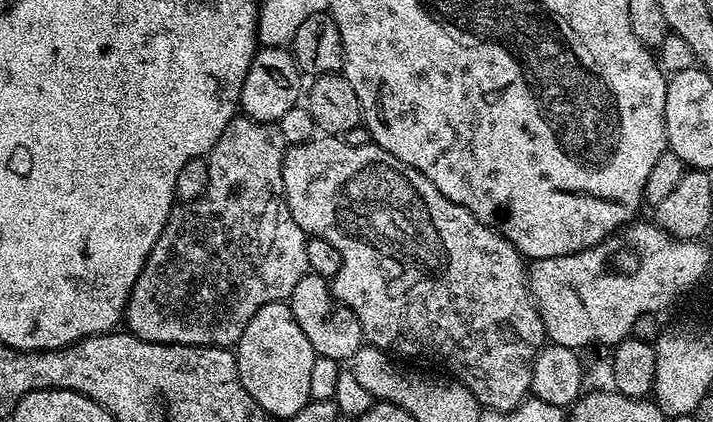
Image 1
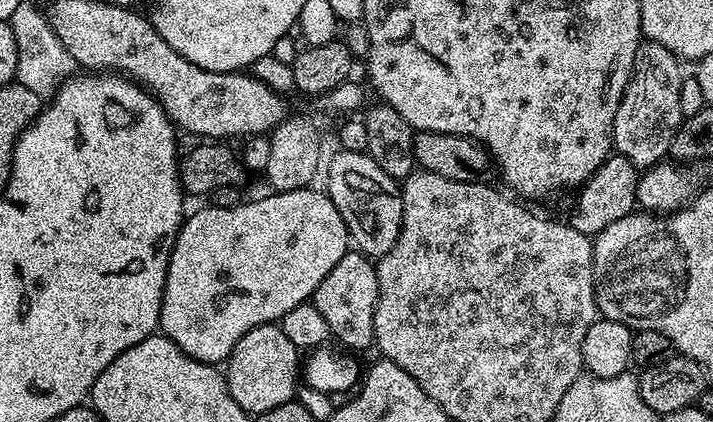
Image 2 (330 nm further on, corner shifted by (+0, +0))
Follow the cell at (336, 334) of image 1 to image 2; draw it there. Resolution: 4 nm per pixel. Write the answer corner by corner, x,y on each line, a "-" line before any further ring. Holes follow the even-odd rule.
348,251
338,258
338,266
322,278
318,290
313,294
311,303
315,304
318,314
326,318
326,326
333,337
336,336
348,350
372,348
374,344
374,312
378,302
378,274
376,264
363,252

